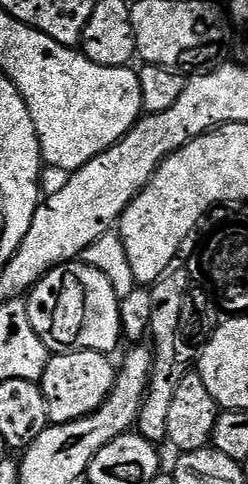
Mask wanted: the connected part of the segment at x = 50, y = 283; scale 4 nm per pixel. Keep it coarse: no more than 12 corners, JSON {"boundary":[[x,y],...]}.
{"boundary":[[57,265],[27,304],[50,354],[109,355],[122,302],[93,265]]}

